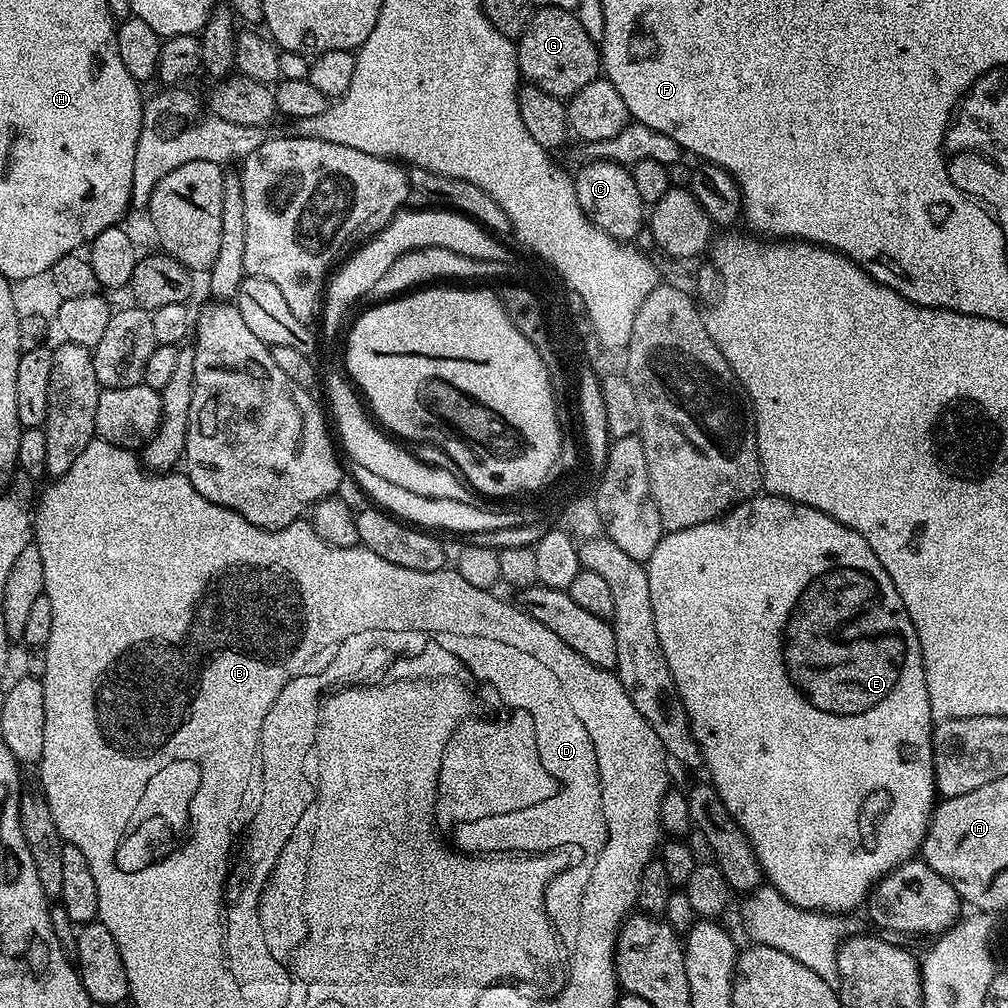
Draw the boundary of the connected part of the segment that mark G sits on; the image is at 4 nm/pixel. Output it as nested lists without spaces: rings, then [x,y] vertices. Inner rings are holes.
[[[536,8],[533,11],[531,22],[516,44],[516,57],[520,63],[520,75],[527,83],[546,90],[546,94],[561,98],[572,97],[602,72],[602,57],[597,41],[592,40],[586,30],[582,30],[582,22],[578,22],[575,11],[567,12],[561,8]]]

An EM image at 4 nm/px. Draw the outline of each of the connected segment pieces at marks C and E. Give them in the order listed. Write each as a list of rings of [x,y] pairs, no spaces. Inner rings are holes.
[[[592,158],[587,162],[589,164],[574,176],[578,206],[582,206],[582,210],[594,226],[598,226],[615,240],[635,241],[640,227],[643,224],[645,227],[646,224],[646,205],[642,202],[642,198],[638,198],[638,190],[634,187],[631,171],[625,165],[616,164],[613,160]]]
[[[757,494],[751,500],[739,504],[730,512],[724,513],[716,520],[702,522],[698,526],[690,526],[690,530],[678,530],[677,532],[665,532],[664,537],[654,546],[654,554],[646,561],[648,569],[648,585],[650,586],[650,606],[654,610],[654,626],[658,630],[658,642],[662,642],[662,654],[666,658],[666,666],[670,666],[670,674],[674,678],[675,693],[684,703],[684,709],[688,715],[688,721],[692,727],[692,736],[698,742],[703,767],[708,767],[707,779],[720,795],[726,810],[732,815],[733,822],[742,829],[748,843],[753,848],[757,862],[763,872],[763,879],[779,892],[785,900],[794,906],[803,908],[809,912],[821,914],[852,914],[856,907],[863,905],[868,899],[868,893],[875,888],[876,883],[892,872],[898,866],[913,859],[923,849],[924,839],[928,824],[932,821],[933,811],[938,803],[936,779],[934,778],[934,758],[932,757],[932,729],[934,721],[930,710],[930,698],[926,690],[926,674],[922,662],[922,650],[918,642],[918,634],[910,622],[910,614],[906,614],[906,606],[902,606],[902,598],[898,590],[894,590],[894,582],[890,582],[890,574],[878,562],[878,554],[870,550],[870,542],[862,538],[850,526],[830,518],[830,514],[822,514],[822,510],[814,510],[805,504],[799,504],[793,500],[787,500],[781,496]]]

